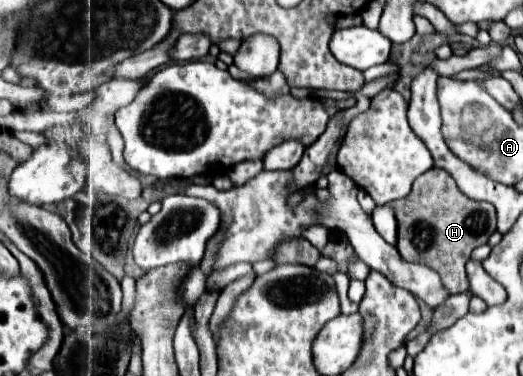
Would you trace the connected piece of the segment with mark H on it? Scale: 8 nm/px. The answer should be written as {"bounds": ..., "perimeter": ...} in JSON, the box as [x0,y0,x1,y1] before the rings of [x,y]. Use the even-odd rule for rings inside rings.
{"bounds":[391,168,497,294],"perimeter":[[[431,168],[415,180],[409,196],[391,202],[391,206],[397,216],[397,250],[401,258],[433,268],[449,294],[467,292],[465,262],[471,252],[477,246],[487,244],[489,236],[497,230],[493,204],[471,200],[457,188],[455,180],[445,170]]]}

